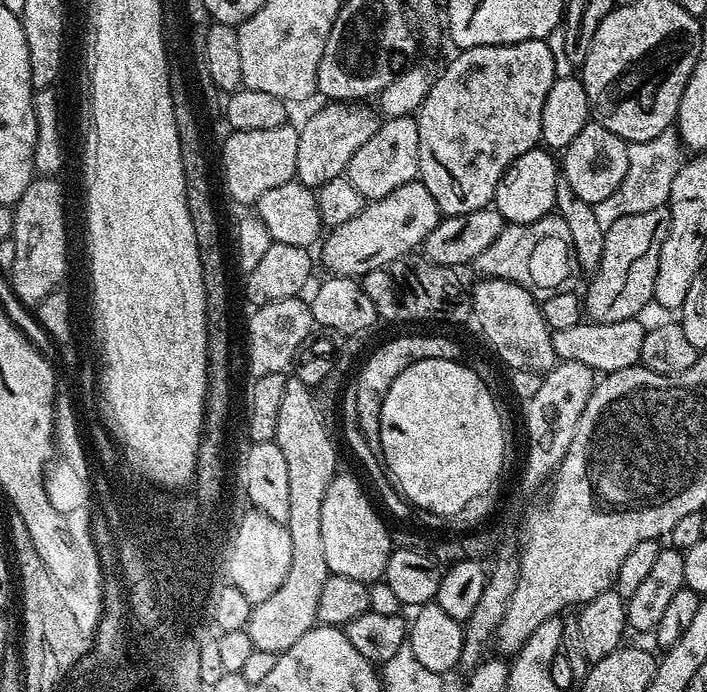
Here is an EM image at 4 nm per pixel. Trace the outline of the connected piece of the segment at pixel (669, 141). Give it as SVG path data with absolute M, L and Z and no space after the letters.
M675 130L658 134L658 138L650 138L646 142L628 144L626 178L622 178L618 190L614 190L610 198L602 198L602 202L592 205L594 218L598 218L601 226L607 229L618 222L618 218L646 214L646 210L665 207L670 198L670 186L674 186L674 178L685 159L684 155L686 152L680 143L680 134Z

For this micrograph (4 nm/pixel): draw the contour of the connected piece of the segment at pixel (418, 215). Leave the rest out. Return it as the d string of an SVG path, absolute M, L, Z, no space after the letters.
M415 179L406 186L398 186L398 190L386 194L386 198L365 203L363 210L350 218L350 222L331 229L319 245L320 256L329 273L363 278L370 270L378 270L378 266L386 266L415 253L441 219L442 213L438 202L434 202L434 194Z

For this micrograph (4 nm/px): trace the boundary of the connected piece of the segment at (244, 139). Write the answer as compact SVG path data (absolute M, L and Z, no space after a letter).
M286 122L270 130L232 130L227 134L220 160L224 163L224 184L238 203L255 205L266 190L282 186L282 182L290 182L295 177L300 133L295 127L291 128L291 123Z

